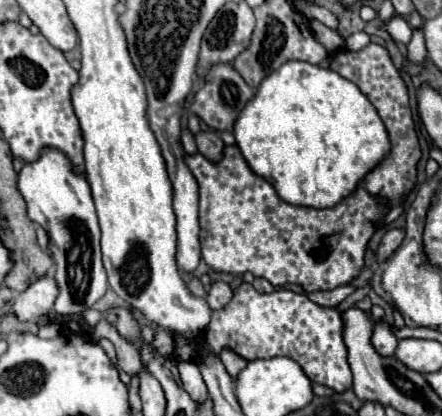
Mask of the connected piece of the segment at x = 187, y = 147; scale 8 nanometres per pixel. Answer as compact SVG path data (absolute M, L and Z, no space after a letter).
M182 129L181 142L186 154L193 155L198 151L194 136L188 129Z

